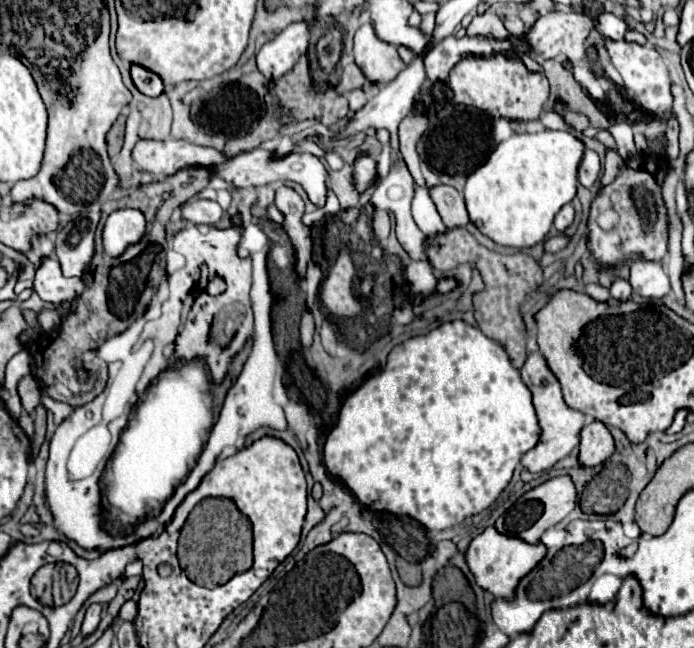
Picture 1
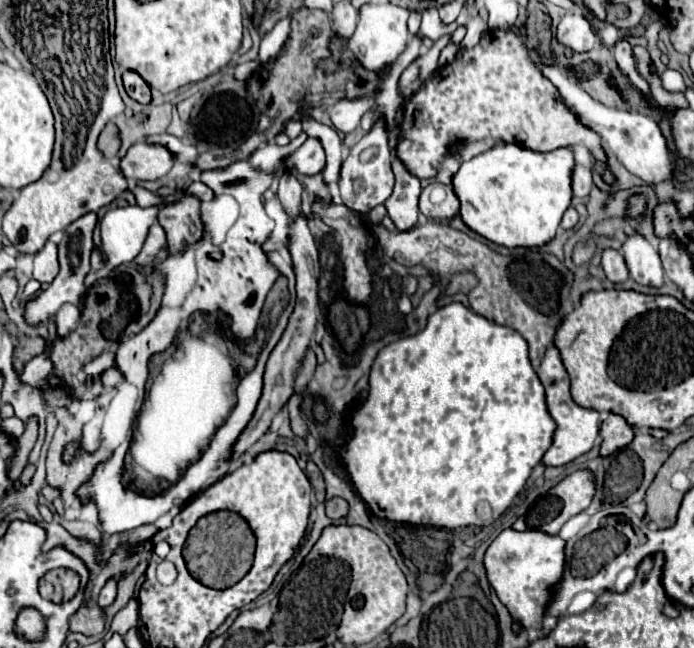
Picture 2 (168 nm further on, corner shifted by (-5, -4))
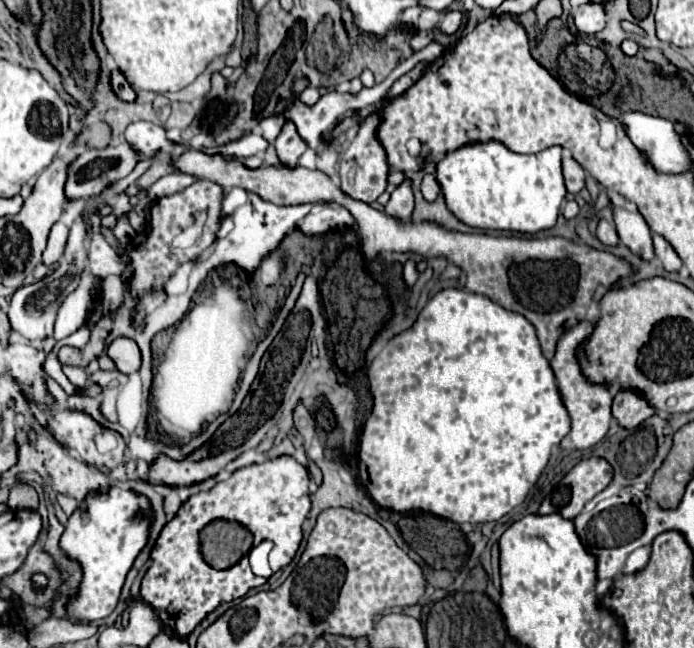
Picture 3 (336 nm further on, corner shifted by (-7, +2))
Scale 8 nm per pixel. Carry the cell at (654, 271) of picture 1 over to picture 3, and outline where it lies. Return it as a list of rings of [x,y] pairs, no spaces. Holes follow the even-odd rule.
[[[615,208],[613,220],[615,220],[617,232],[619,232],[619,240],[633,254],[643,258],[645,262],[651,262],[655,258],[655,250],[653,250],[651,230],[649,230],[645,218],[639,212],[635,212],[635,210]]]

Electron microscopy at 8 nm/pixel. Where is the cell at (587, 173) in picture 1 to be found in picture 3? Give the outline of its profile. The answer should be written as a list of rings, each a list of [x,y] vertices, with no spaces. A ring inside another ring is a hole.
[[[563,150],[563,178],[565,178],[567,192],[571,192],[571,194],[577,194],[585,188],[585,170],[571,156],[569,150]]]

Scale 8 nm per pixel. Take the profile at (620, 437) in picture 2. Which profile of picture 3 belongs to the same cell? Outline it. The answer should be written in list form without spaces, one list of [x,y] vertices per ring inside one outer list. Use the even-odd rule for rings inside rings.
[[[623,390],[623,392],[617,392],[617,396],[613,398],[611,414],[621,428],[635,430],[637,426],[641,426],[641,422],[651,418],[655,410],[645,402],[643,396]]]

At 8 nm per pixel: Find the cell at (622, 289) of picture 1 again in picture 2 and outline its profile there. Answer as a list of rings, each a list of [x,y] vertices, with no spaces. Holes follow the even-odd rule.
[[[605,248],[601,256],[601,266],[611,282],[625,282],[629,278],[627,264],[623,260],[623,254],[613,248]]]

